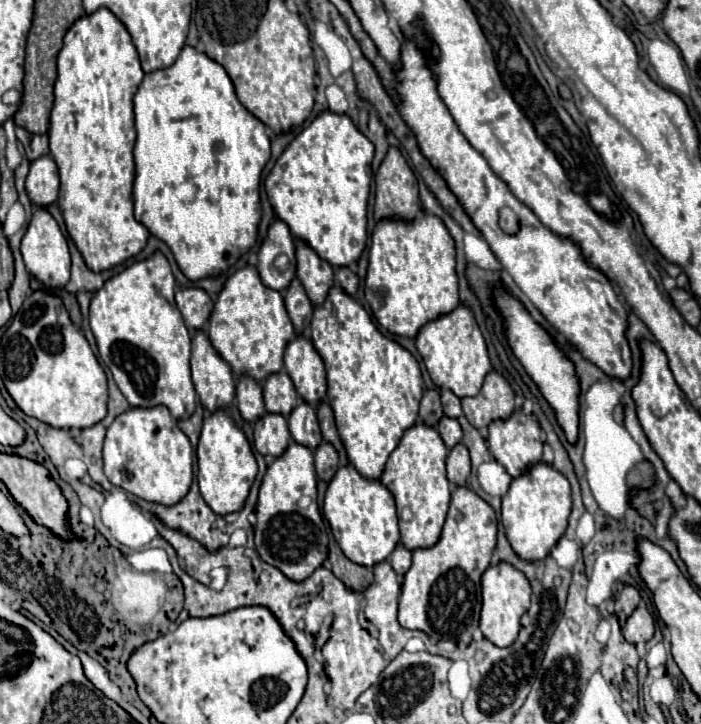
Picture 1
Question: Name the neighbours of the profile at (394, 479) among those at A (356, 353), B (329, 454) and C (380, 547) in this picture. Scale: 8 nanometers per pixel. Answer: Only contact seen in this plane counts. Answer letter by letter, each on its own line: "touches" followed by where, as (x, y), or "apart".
A: touches (394, 449)
B: apart
C: touches (395, 508)

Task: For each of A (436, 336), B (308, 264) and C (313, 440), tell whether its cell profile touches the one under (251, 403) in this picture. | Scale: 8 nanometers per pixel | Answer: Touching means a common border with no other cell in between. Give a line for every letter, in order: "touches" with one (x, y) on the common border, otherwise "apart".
A: apart
B: apart
C: apart

